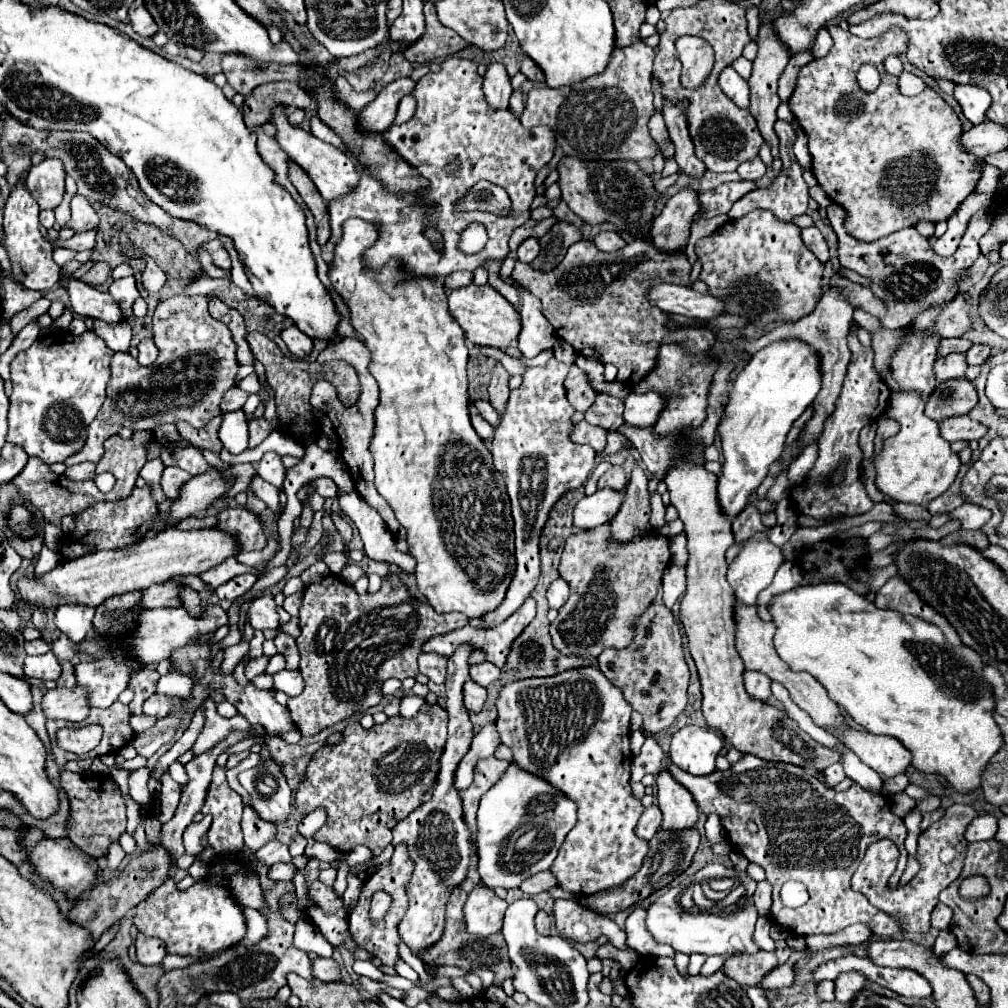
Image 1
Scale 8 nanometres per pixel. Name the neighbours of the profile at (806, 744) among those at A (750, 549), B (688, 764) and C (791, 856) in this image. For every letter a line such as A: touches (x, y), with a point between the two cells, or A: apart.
A: touches (729, 584)
B: touches (716, 730)
C: touches (781, 761)

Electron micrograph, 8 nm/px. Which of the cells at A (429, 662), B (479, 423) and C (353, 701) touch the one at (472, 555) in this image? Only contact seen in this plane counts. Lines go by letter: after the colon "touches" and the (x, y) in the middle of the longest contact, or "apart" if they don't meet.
A: apart
B: touches (472, 425)
C: touches (446, 612)

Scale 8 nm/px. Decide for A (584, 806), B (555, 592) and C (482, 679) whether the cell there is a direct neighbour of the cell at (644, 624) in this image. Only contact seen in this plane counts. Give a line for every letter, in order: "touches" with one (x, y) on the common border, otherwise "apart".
A: touches (615, 685)
B: apart
C: apart

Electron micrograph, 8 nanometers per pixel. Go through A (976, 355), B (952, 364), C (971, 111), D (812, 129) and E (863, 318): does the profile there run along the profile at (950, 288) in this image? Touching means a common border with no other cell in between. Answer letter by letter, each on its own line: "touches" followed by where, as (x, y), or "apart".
A: apart
B: apart
C: apart
D: touches (857, 238)
E: touches (880, 323)

